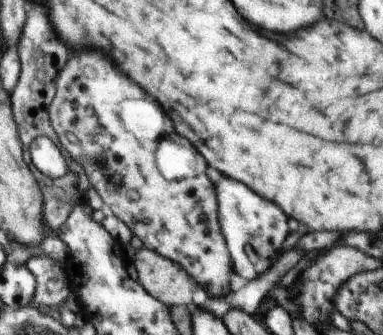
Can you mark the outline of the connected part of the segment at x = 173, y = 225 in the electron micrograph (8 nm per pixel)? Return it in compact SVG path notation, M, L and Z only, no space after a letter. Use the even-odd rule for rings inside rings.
M89 49L75 53L71 59L55 81L57 95L50 107L50 118L63 149L81 164L103 202L142 240L143 247L180 263L197 287L207 290L209 296L224 298L231 292L229 275L235 267L220 227L216 185L210 178L209 165L175 131L159 101L131 81L111 57Z

